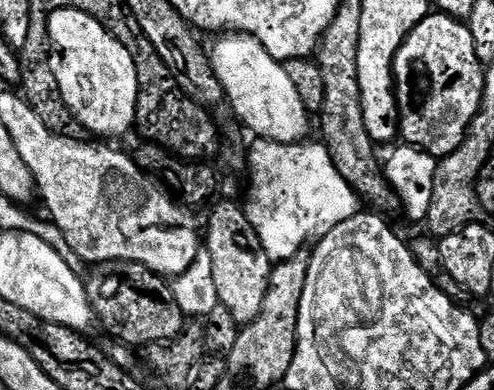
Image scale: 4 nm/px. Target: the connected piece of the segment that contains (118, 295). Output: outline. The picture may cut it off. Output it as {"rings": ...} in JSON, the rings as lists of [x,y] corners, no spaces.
{"rings":[[[117,261],[108,264],[106,268],[95,267],[91,274],[86,274],[87,299],[93,310],[94,316],[103,320],[103,325],[115,337],[120,337],[127,345],[144,345],[150,347],[166,343],[179,336],[185,328],[185,309],[180,305],[178,296],[170,284],[166,285],[164,278],[138,265],[136,261]]]}

